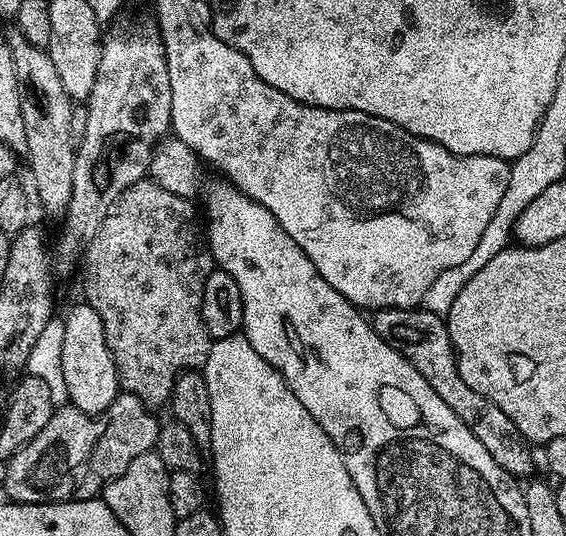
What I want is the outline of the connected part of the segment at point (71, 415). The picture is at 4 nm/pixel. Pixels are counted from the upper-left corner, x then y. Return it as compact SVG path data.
M121 391L115 402L99 416L88 416L82 410L71 406L57 407L52 413L50 422L38 430L38 434L30 442L26 442L3 465L4 492L9 501L17 504L47 504L63 502L73 495L76 483L80 480L79 495L92 498L101 491L113 476L116 476L135 456L143 452L151 452L156 447L156 439L160 433L161 421L155 420L153 413L134 394Z

